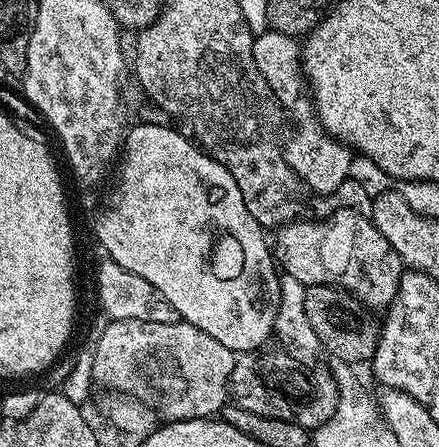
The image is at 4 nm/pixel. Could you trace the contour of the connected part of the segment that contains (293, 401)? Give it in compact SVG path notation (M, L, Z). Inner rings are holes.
M242 352L231 370L229 395L232 403L263 414L267 418L283 418L299 426L315 430L332 418L337 409L337 382L332 375L304 368L296 355L285 352ZM293 355L293 356L288 356Z

